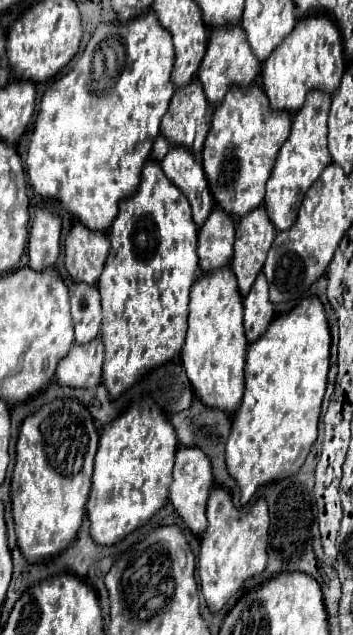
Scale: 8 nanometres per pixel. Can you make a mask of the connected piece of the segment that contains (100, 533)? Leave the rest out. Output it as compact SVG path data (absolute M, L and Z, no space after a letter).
M149 395L141 397L123 415L103 425L103 431L99 437L99 449L95 455L93 487L87 501L87 517L91 521L91 537L95 539L95 543L113 545L121 541L127 533L147 523L165 505L169 485L171 485L173 457L175 457L177 447L179 447L179 441L177 441L177 433L171 421L165 417L161 407Z

